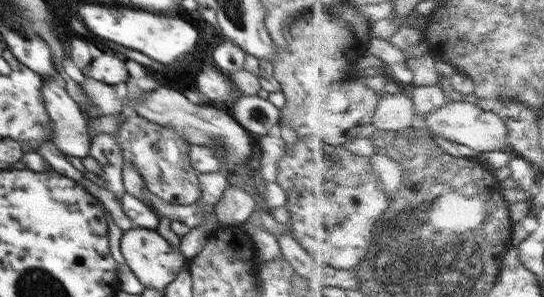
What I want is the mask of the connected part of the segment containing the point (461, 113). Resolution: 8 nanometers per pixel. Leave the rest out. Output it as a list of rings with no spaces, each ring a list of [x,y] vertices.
[[[454,101],[445,104],[433,114],[429,114],[426,123],[431,131],[451,141],[467,145],[478,152],[505,151],[512,153],[509,143],[509,127],[503,117],[495,111],[486,111],[478,101]]]

